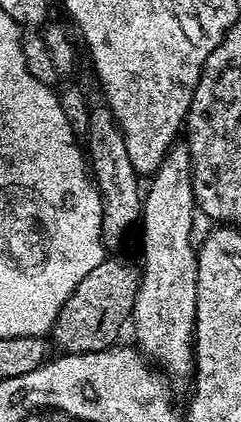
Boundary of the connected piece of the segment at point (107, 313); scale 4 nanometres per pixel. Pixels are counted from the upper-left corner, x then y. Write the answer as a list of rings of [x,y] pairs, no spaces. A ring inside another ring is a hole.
[[[104,257],[103,262],[97,264],[97,268],[93,268],[93,272],[89,272],[89,276],[85,276],[85,280],[81,280],[81,284],[77,284],[77,288],[73,288],[73,296],[69,296],[69,300],[65,300],[57,320],[51,326],[50,341],[54,345],[56,342],[60,346],[58,349],[65,354],[101,352],[116,345],[120,341],[119,333],[122,332],[123,325],[126,327],[131,321],[140,273],[140,267],[136,263],[134,266],[133,263],[126,262],[123,258]]]

